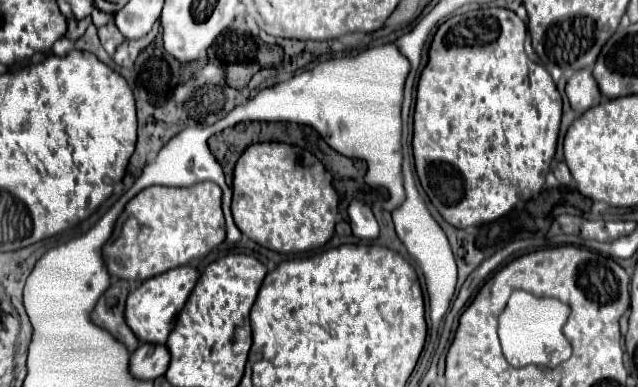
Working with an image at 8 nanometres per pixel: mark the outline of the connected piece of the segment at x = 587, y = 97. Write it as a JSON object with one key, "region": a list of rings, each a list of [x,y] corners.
{"region":[[[580,69],[568,79],[566,95],[568,95],[572,109],[578,115],[582,115],[586,109],[590,109],[602,101],[602,95],[598,93],[598,85],[596,85],[590,69]]]}

